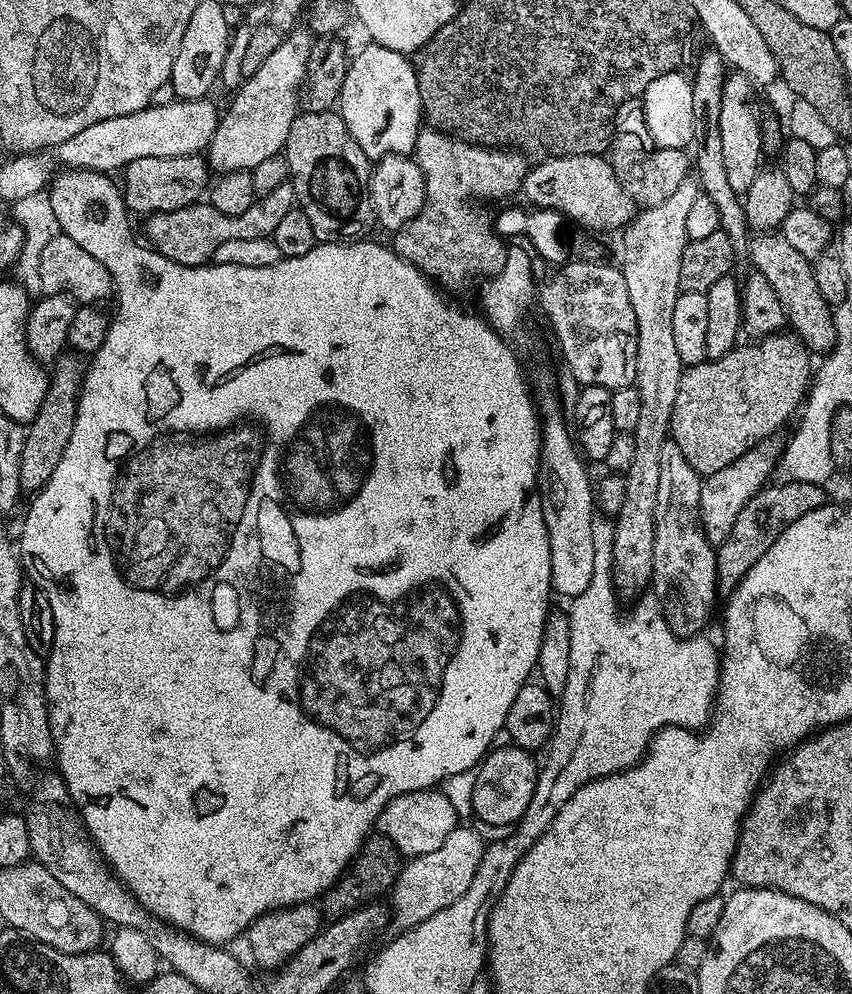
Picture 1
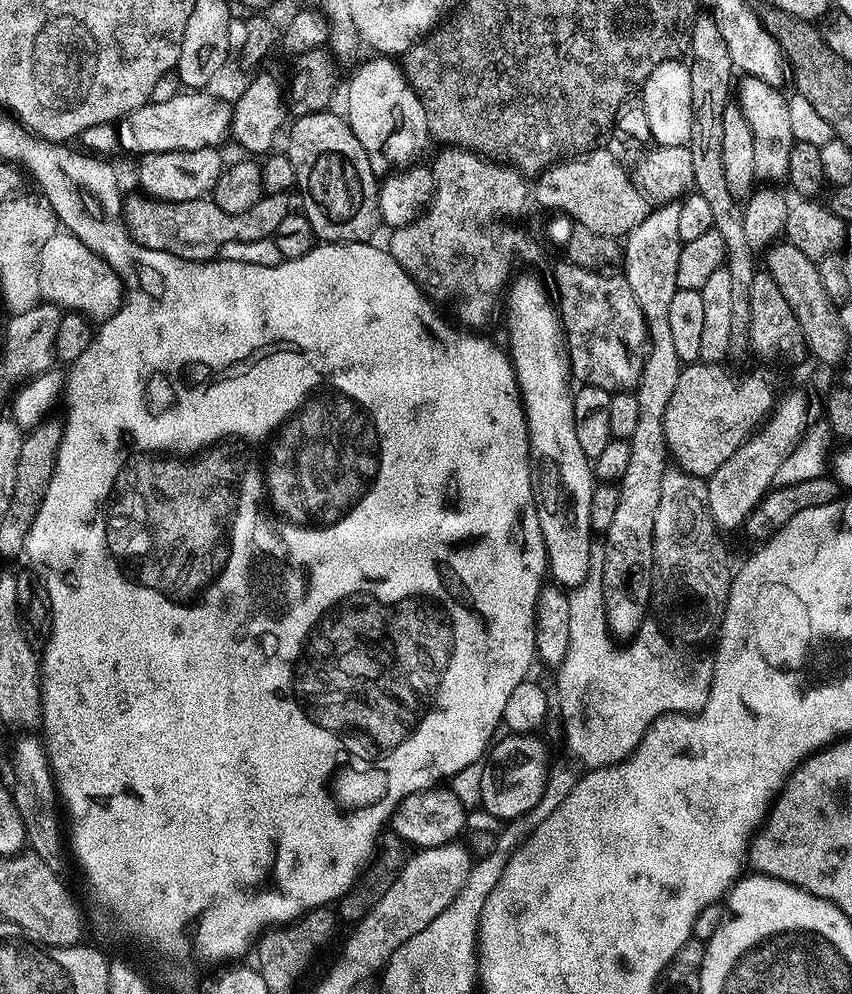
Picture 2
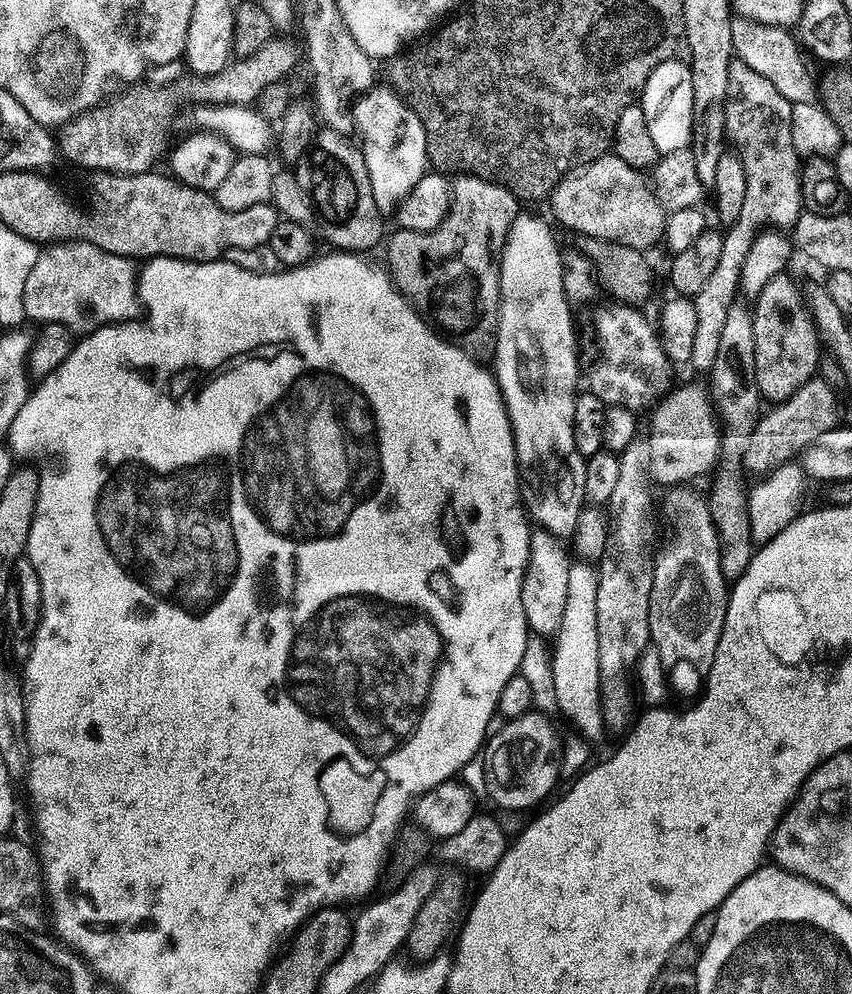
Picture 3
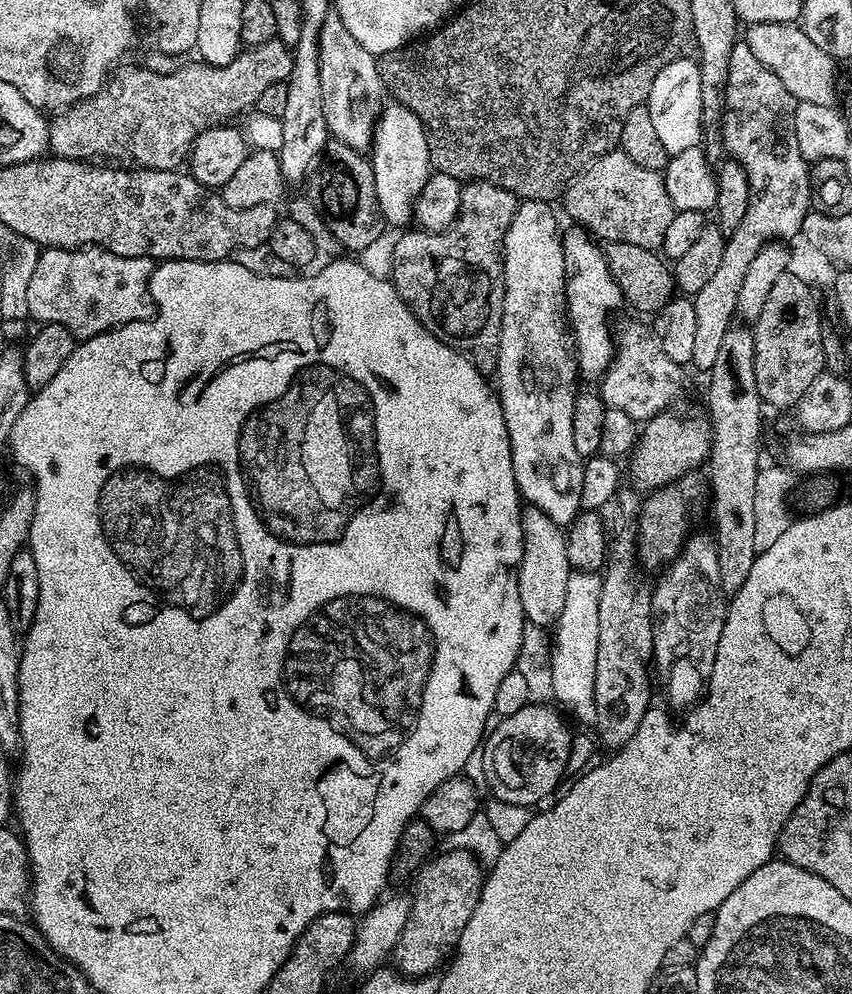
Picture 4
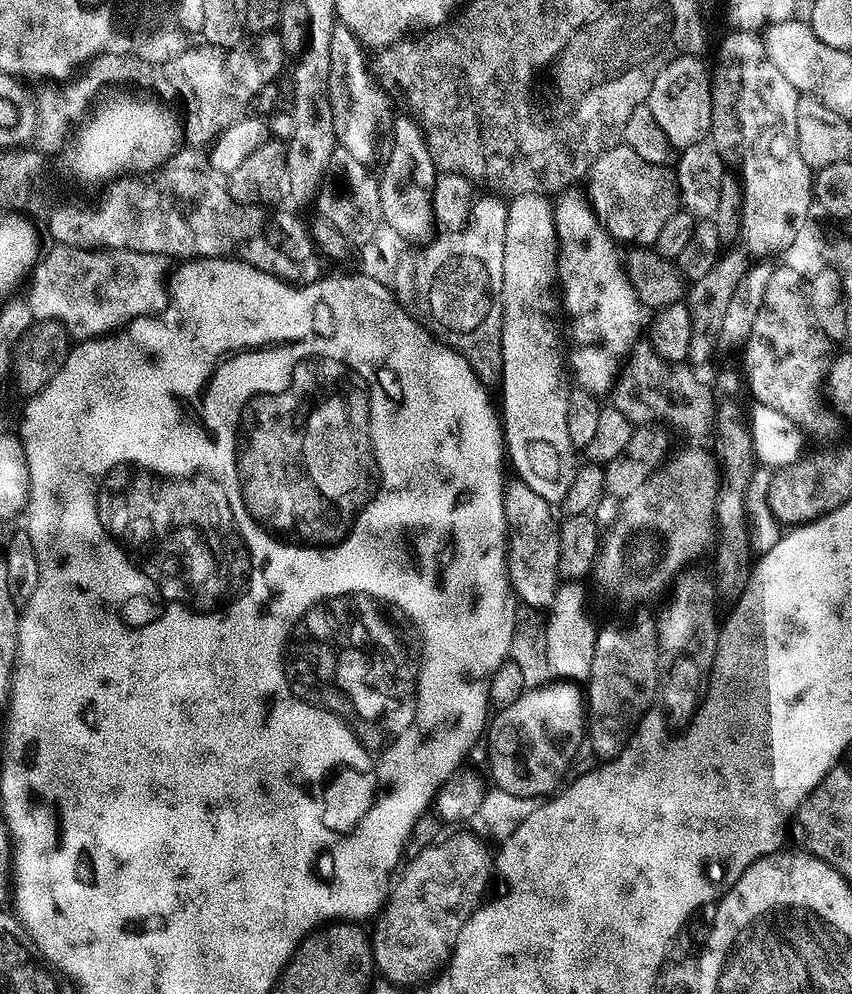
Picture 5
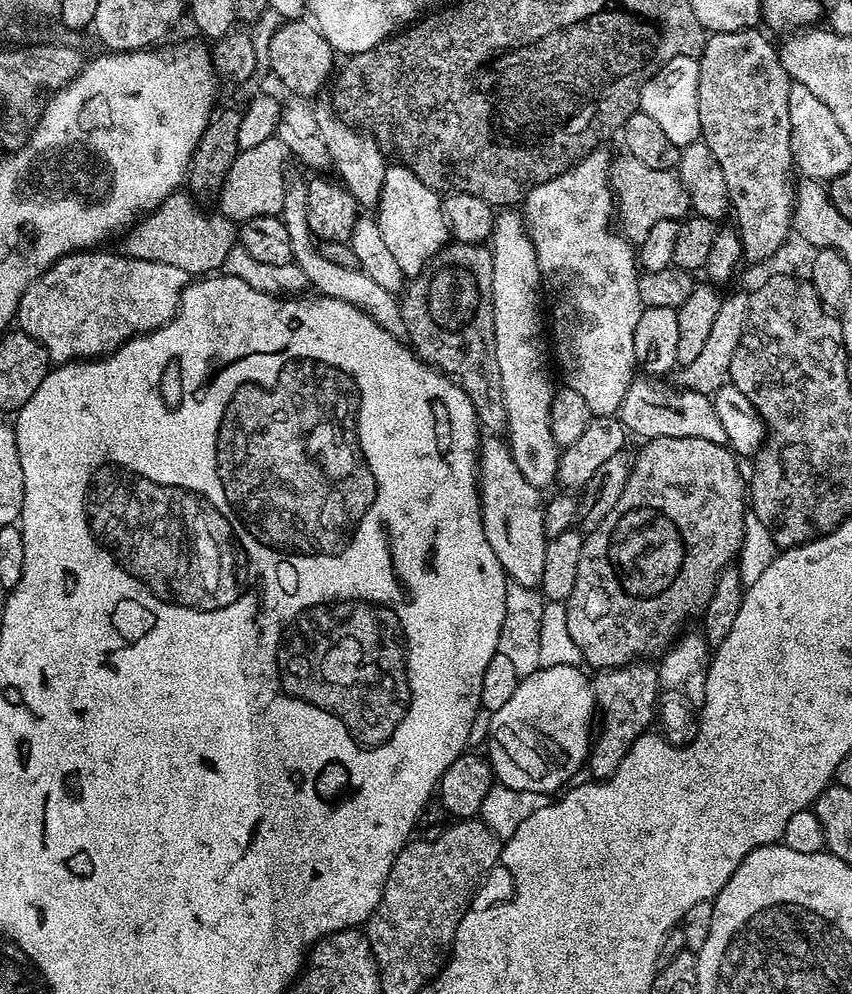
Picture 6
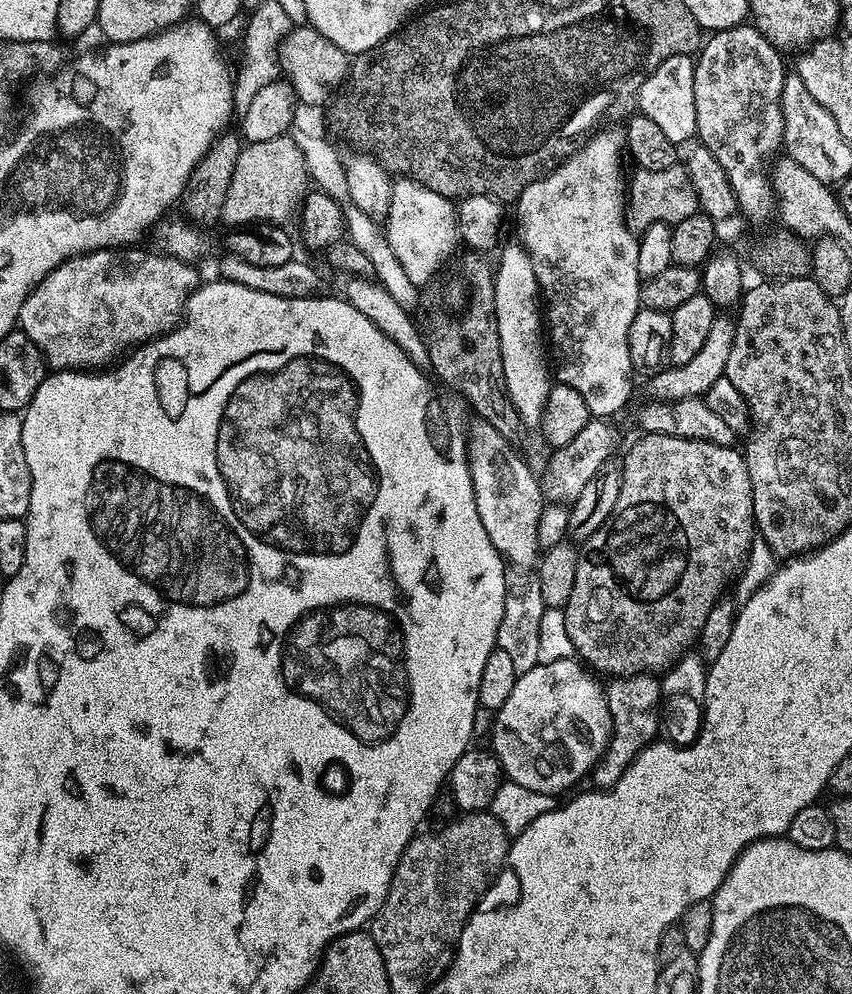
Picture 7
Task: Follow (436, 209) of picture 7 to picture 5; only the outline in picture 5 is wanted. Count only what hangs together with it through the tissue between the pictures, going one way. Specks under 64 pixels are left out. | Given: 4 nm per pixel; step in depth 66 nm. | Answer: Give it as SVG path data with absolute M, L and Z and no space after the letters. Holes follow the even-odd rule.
M394 138L391 145L388 161L384 164L384 173L378 176L380 215L383 223L394 229L404 242L427 241L433 235L432 228L434 229L432 197L427 187L424 189L418 181L412 180L412 168L432 168L429 145L424 138Z

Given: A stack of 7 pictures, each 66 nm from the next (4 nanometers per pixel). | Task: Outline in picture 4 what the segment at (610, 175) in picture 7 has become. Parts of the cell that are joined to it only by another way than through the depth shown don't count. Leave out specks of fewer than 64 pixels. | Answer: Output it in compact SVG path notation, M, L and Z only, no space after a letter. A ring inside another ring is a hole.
M572 226L562 236L566 265L566 320L574 337L574 363L579 375L599 381L610 366L614 351L614 332L608 329L608 315L625 303L624 295L608 268L605 249L583 227Z

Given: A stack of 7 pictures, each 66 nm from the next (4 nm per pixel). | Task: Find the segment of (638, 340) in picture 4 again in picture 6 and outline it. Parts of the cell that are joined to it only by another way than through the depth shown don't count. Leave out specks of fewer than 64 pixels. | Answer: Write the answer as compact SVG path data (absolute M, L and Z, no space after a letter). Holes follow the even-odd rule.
M658 378L633 379L622 406L618 419L629 433L632 432L644 440L654 438L706 438L706 442L727 445L729 435L722 426L721 419L715 413L712 396L703 396L694 390L671 386L664 392L664 383Z

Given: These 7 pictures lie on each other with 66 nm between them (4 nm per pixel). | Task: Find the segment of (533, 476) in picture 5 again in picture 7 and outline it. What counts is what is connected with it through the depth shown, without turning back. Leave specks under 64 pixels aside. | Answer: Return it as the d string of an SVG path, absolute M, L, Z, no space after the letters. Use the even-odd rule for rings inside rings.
M516 242L506 244L499 249L500 265L495 265L494 268L494 312L502 354L502 370L508 396L514 402L521 421L536 422L540 419L548 392L553 385L550 379L550 360L546 355L546 332L542 327L542 304L538 299L540 287L528 251Z

